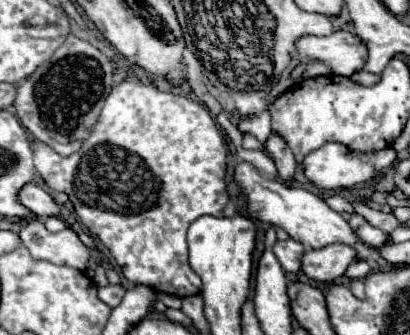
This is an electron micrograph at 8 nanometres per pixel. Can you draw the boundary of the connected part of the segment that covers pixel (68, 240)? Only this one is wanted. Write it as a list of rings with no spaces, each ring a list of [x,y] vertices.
[[[31,219],[27,221],[27,225],[21,227],[17,235],[21,237],[21,243],[29,249],[33,259],[43,259],[55,265],[77,267],[79,271],[85,271],[87,267],[89,249],[69,227],[65,227],[59,233],[49,233],[43,221]]]

